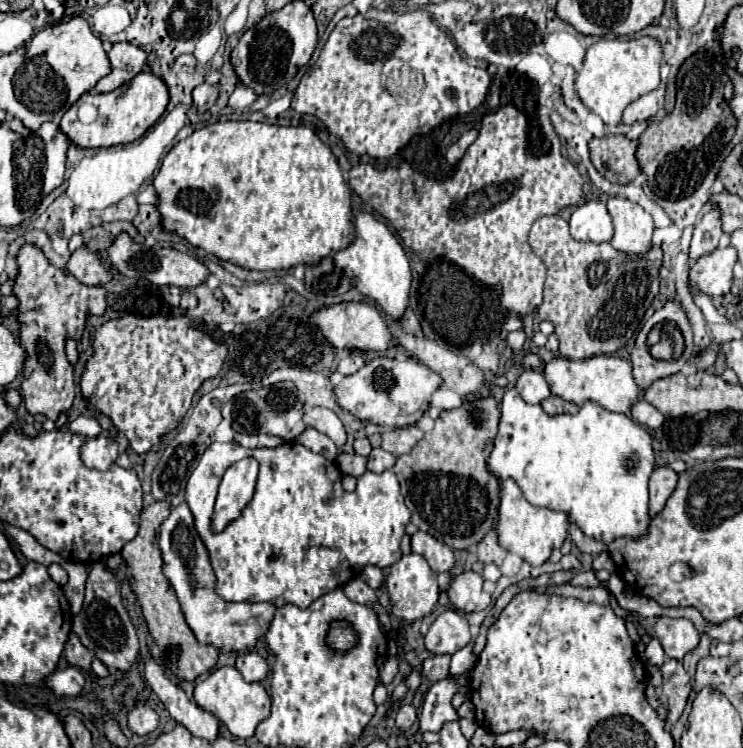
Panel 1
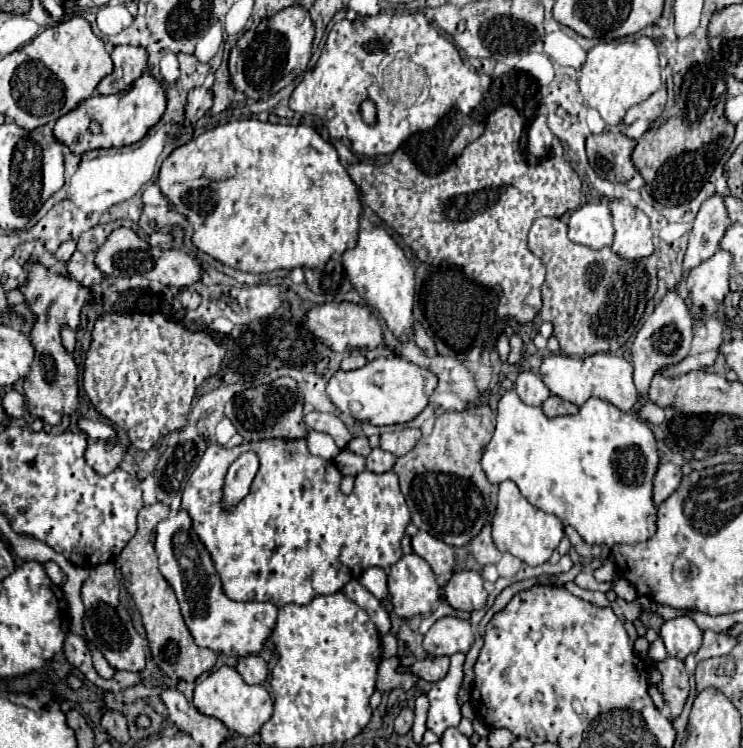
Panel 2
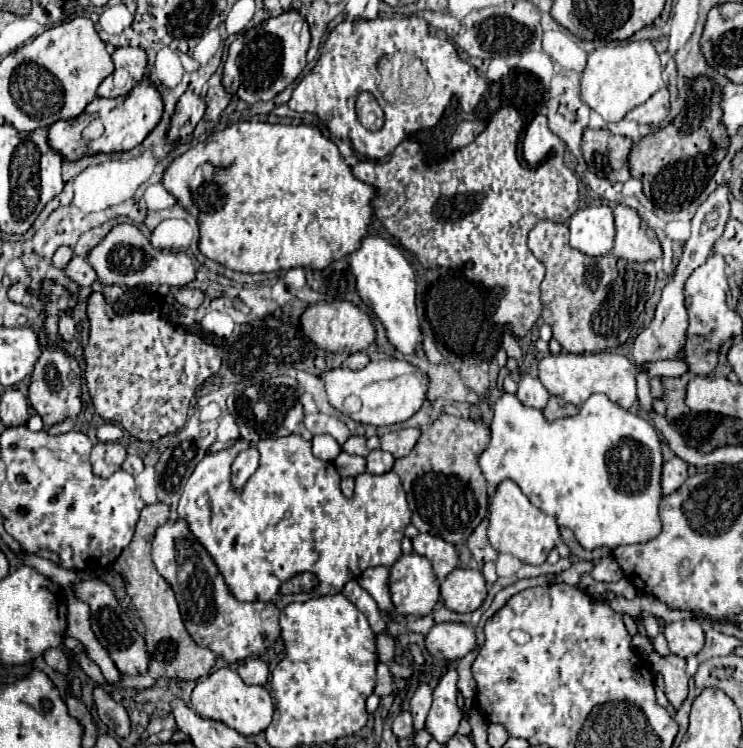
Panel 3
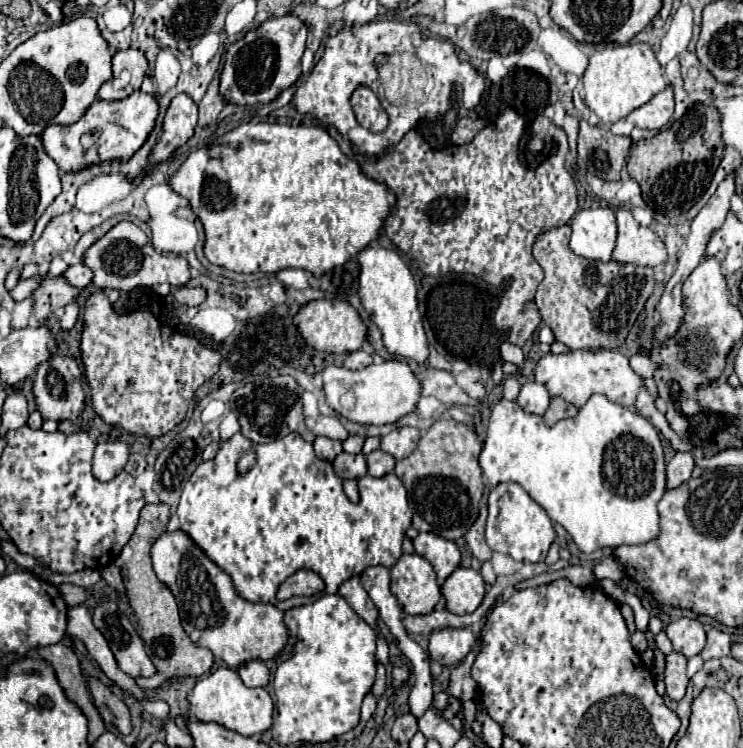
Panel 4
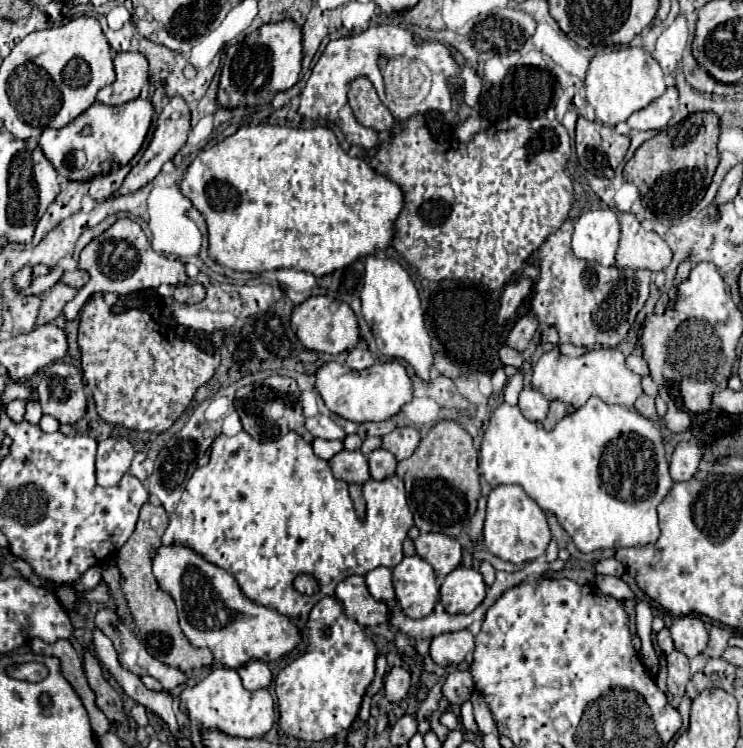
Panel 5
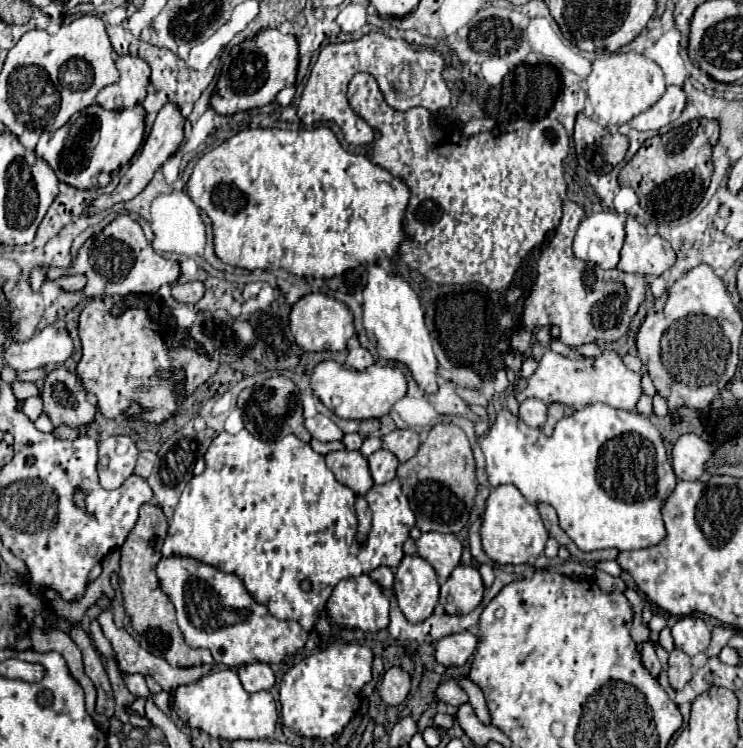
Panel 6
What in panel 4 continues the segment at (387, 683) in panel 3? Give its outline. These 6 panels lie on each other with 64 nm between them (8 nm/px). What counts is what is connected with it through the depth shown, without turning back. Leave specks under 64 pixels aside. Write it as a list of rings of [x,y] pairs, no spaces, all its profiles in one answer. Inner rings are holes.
[[[378,664],[378,674],[376,674],[376,682],[374,682],[374,686],[372,686],[372,694],[376,696],[376,698],[380,698],[384,692],[386,692],[386,668],[384,668],[384,664]]]

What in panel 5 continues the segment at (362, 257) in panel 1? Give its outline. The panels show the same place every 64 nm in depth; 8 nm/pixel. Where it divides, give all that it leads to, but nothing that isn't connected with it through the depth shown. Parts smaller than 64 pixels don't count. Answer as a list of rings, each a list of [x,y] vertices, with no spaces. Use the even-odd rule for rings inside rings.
[[[384,254],[366,256],[364,266],[366,266],[364,288],[360,292],[362,314],[374,332],[378,348],[386,356],[406,360],[408,364],[412,364],[416,374],[428,382],[430,366],[432,366],[432,346],[430,346],[430,336],[424,328],[424,314],[418,298],[418,290],[410,274],[396,258],[388,258]]]

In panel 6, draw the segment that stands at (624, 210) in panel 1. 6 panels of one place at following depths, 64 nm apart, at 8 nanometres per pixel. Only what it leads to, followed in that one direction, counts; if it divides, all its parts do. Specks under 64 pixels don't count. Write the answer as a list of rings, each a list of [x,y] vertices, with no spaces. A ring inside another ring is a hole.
[[[634,216],[626,220],[626,238],[620,250],[618,268],[644,276],[664,274],[676,260],[672,246],[658,234],[650,234]]]

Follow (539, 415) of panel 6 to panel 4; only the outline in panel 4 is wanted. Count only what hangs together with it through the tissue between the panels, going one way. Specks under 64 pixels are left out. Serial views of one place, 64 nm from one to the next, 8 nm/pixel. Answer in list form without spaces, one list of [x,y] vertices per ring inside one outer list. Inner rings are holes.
[[[526,380],[520,388],[520,394],[516,398],[516,402],[526,410],[526,412],[532,412],[532,414],[544,414],[548,404],[550,404],[550,396],[548,396],[548,390],[538,384],[536,380]]]

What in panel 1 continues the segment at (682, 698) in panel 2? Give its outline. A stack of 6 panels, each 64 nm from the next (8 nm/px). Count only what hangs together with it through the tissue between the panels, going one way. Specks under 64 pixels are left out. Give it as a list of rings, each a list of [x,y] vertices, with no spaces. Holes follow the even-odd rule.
[[[668,658],[662,664],[662,694],[660,694],[660,704],[668,710],[666,716],[666,726],[674,726],[678,722],[678,718],[682,716],[682,710],[686,706],[686,700],[690,696],[690,676],[688,672],[682,668],[680,660],[672,660]]]

